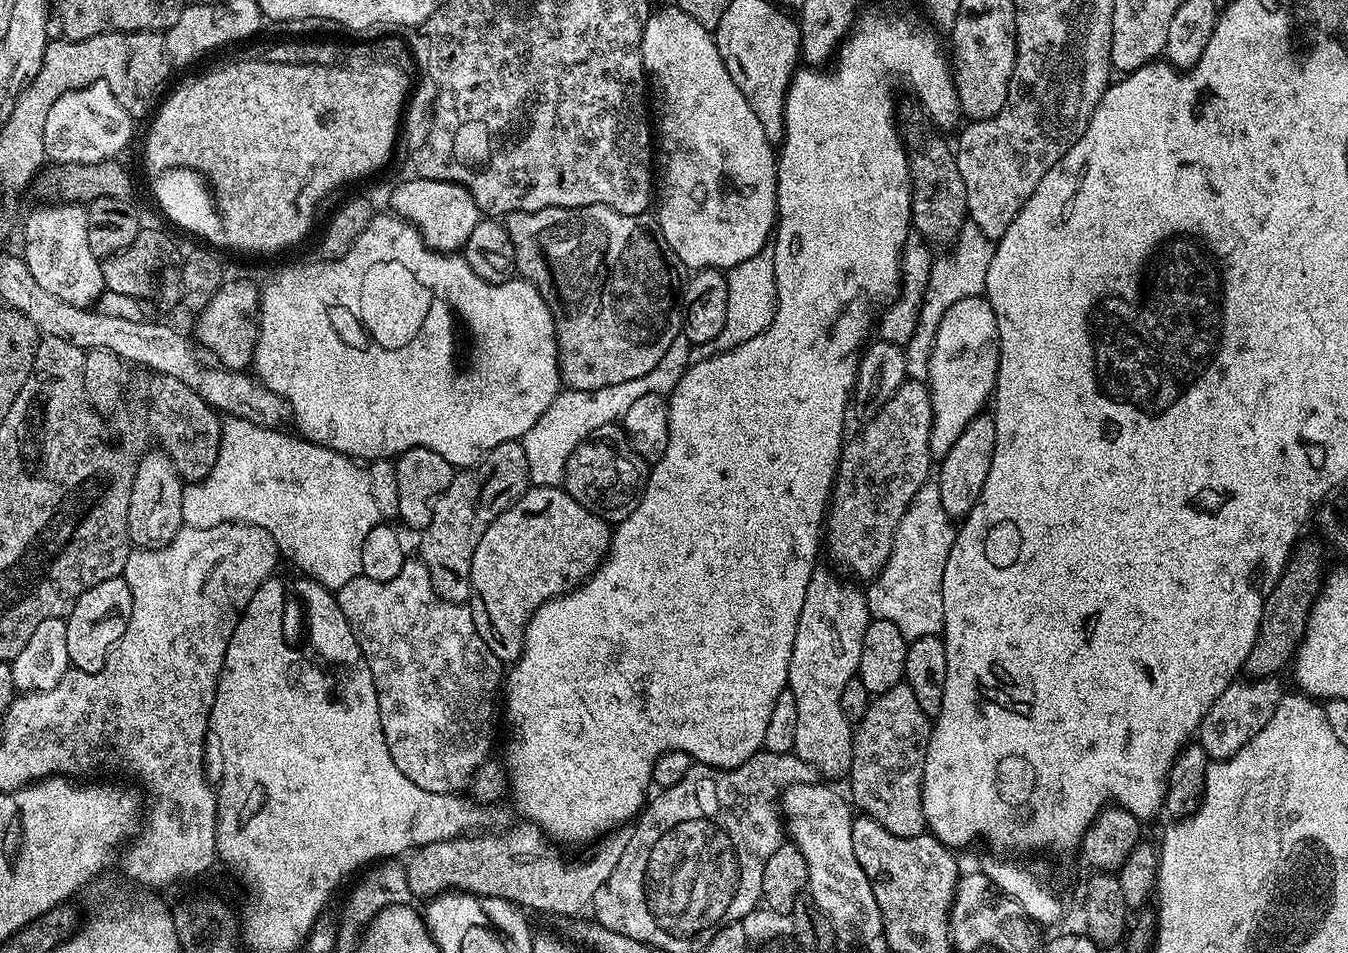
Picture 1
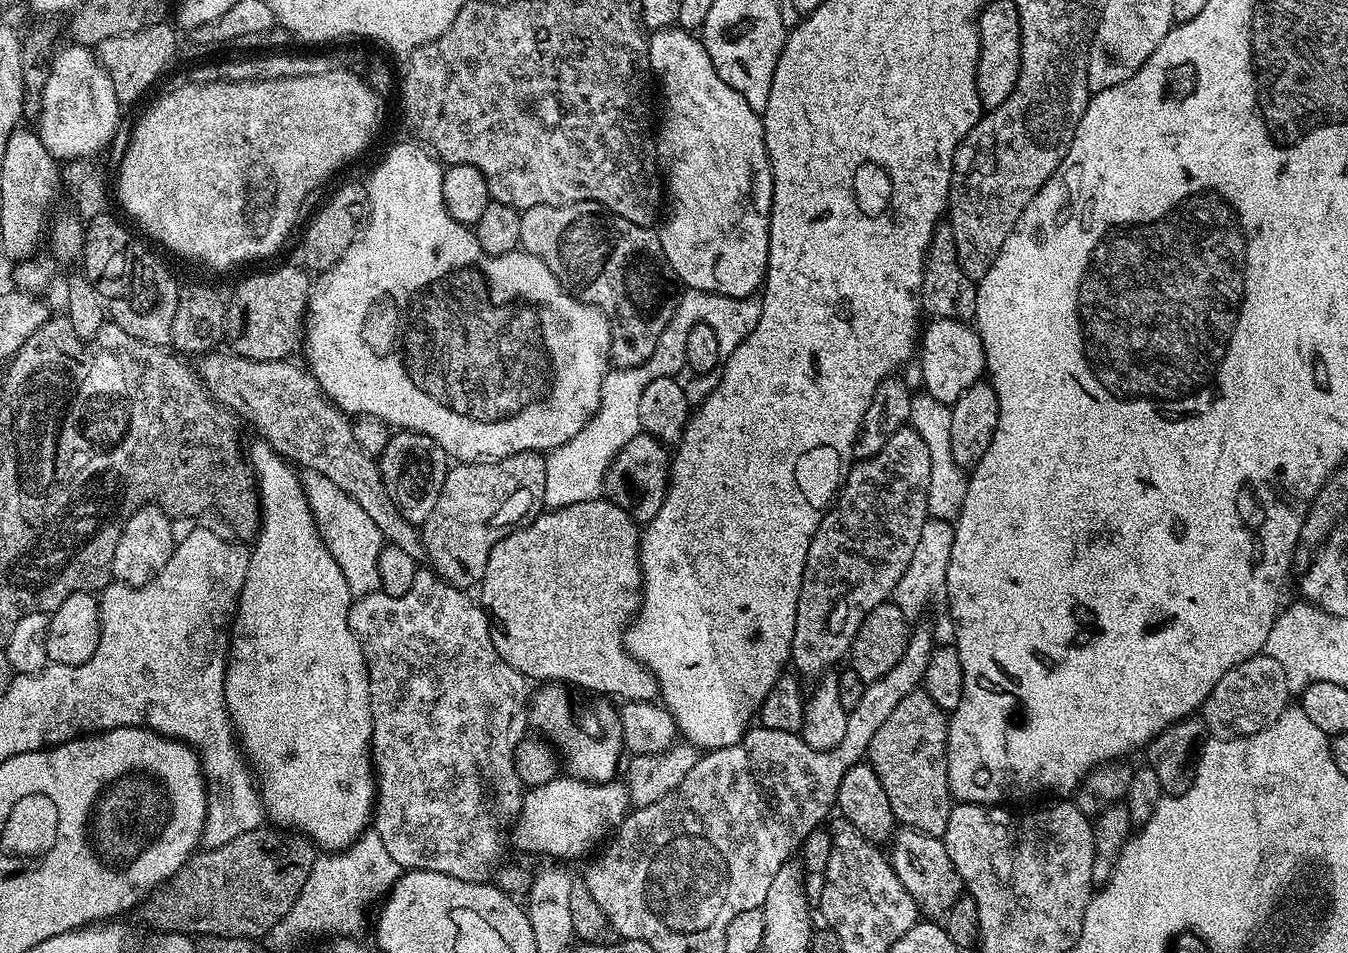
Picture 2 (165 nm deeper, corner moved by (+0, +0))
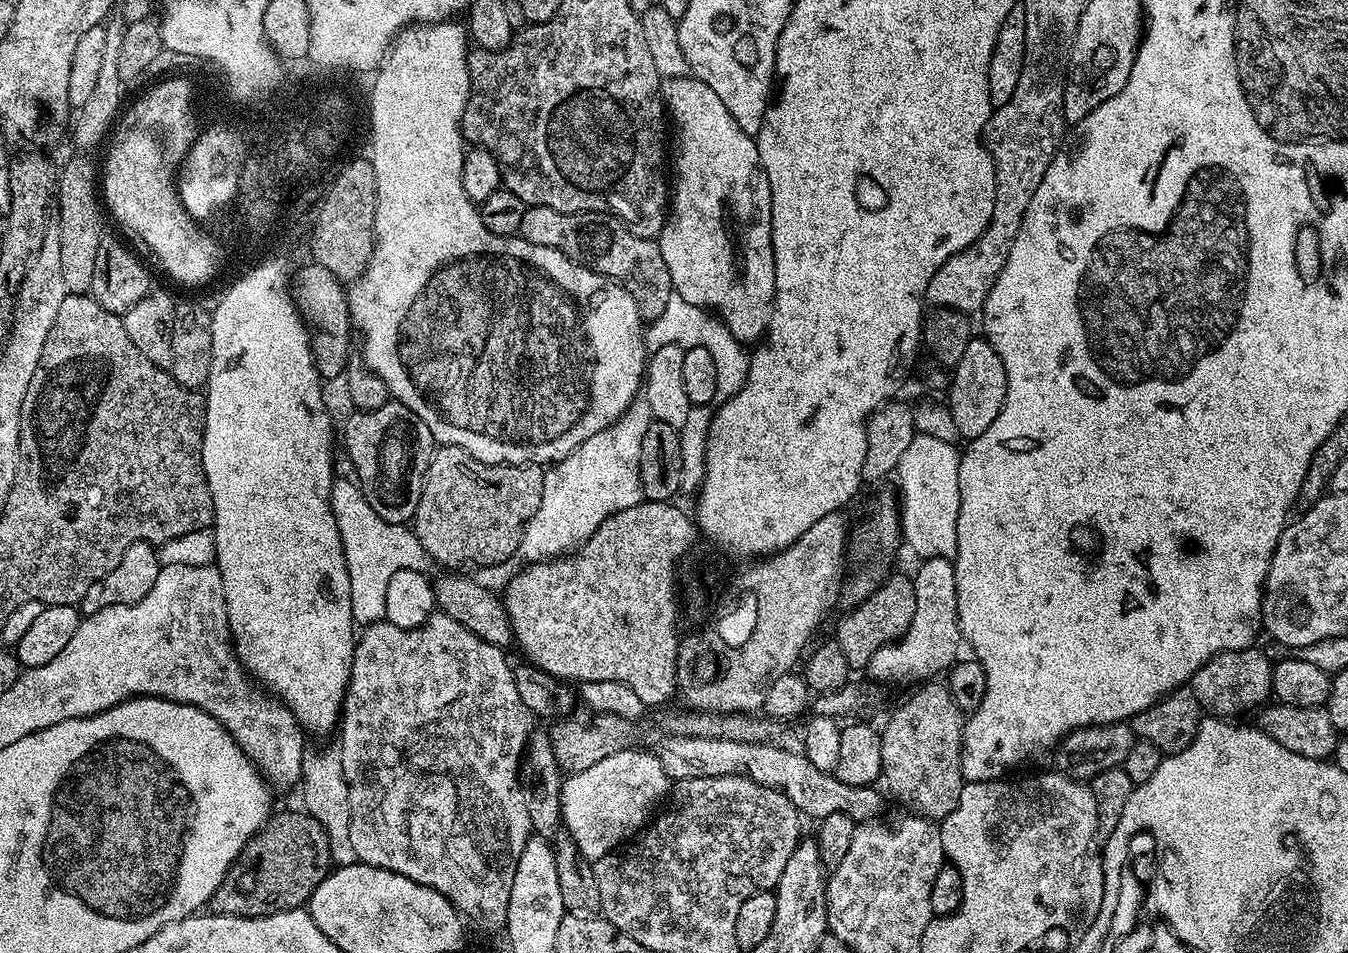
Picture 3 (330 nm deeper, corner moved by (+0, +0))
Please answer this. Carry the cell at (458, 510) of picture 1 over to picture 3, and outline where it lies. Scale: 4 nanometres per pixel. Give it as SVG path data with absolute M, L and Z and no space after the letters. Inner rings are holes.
M453 444L437 447L426 470L422 498L414 517L414 531L418 542L429 557L440 564L449 564L452 570L475 570L507 564L519 553L524 527L534 518L542 502L542 482L545 469L539 464L487 464Z

